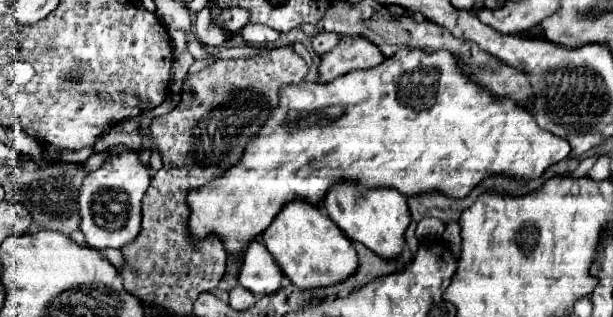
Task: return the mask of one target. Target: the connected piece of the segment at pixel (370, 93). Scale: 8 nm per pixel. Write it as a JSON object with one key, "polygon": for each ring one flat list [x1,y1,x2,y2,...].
{"polygon":[[404,48,404,50,398,50,394,56,386,58,376,68,354,70,354,72,348,72,340,78,334,78,328,84,300,82,300,84,284,86,280,90,280,102,272,110,272,118,258,132,258,136,246,146,242,160,236,166,232,166,218,180,202,186,200,190,192,190,192,194,188,194,188,206,190,206,188,228,192,230,192,236,196,236,196,238,204,238,206,234,212,234,212,232,218,234,224,242,224,248,232,254,238,254,248,246,248,242,254,236,260,236,270,226,270,222,282,210,282,206,286,202,292,202,292,200,298,198,298,200,318,204,326,196,326,192,332,188,332,184,338,182,338,180,344,180,344,178,358,180,366,188,396,188,404,196,414,196,414,194,422,194,422,192,440,190,446,196,464,198,486,174,506,174,506,176,512,176,512,178,528,180,528,178,540,176,548,166,564,160,568,154,570,154,568,142,564,138,560,138,556,134,548,134,548,130,536,126,536,120,532,120,532,114,528,114,528,108,520,106,518,102,512,102,510,98,502,98,502,100,492,98,492,94,484,94,484,90,480,90,480,86,472,86,472,82,468,82,468,76,460,74,460,68,456,66,456,58,452,58,452,54,448,54,446,50,438,50,438,52,428,54,420,48]]}

